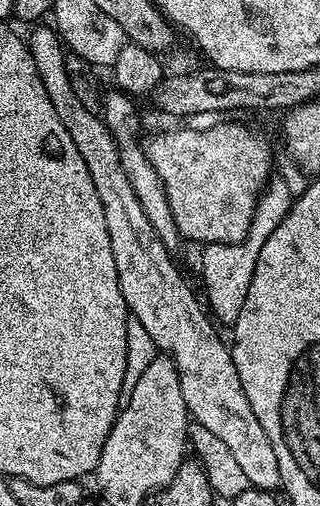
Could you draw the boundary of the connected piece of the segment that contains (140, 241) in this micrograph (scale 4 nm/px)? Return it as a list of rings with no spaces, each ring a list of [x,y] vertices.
[[[48,28],[28,34],[31,59],[35,59],[39,79],[43,79],[47,95],[51,95],[51,104],[55,106],[59,119],[63,119],[67,135],[71,135],[75,147],[79,147],[79,155],[83,155],[83,163],[87,163],[95,191],[99,191],[99,203],[103,203],[107,219],[107,235],[111,235],[111,255],[115,255],[115,271],[119,271],[119,287],[132,320],[143,323],[151,339],[155,339],[158,350],[175,363],[179,371],[179,387],[183,387],[183,403],[190,418],[196,424],[207,427],[207,431],[212,431],[230,449],[252,488],[276,490],[281,483],[279,459],[275,459],[267,431],[263,431],[259,419],[255,419],[255,411],[251,411],[251,403],[247,403],[243,383],[239,383],[239,371],[233,362],[233,350],[226,338],[224,341],[217,334],[218,326],[214,318],[199,297],[197,302],[192,287],[177,270],[173,262],[174,254],[163,247],[159,235],[155,235],[151,219],[143,215],[143,207],[139,207],[139,199],[135,196],[135,187],[131,187],[127,171],[123,171],[119,147],[111,131],[104,120],[83,107],[79,95],[75,95],[71,79],[67,76],[64,42],[56,28]]]

